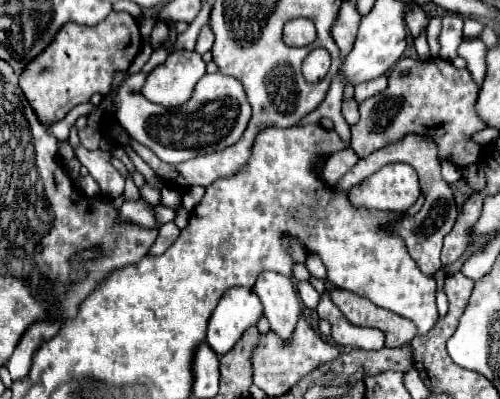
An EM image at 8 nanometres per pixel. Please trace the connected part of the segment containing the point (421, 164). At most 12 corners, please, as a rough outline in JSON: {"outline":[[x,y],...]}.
{"outline":[[427,134],[359,159],[333,188],[348,190],[395,162],[419,174],[425,204],[393,222],[425,276],[441,268],[443,236],[457,218]]}

